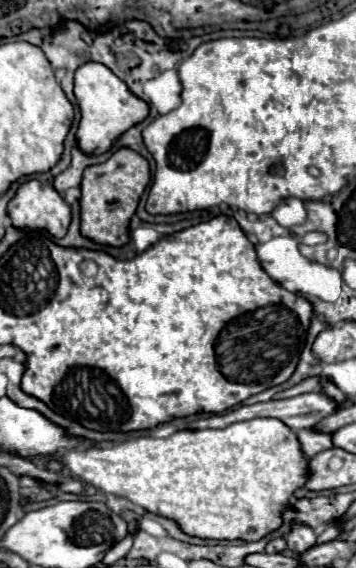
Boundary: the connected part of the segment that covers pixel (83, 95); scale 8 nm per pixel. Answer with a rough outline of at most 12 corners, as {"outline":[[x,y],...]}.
{"outline":[[101,63],[75,71],[77,143],[107,153],[149,105]]}

